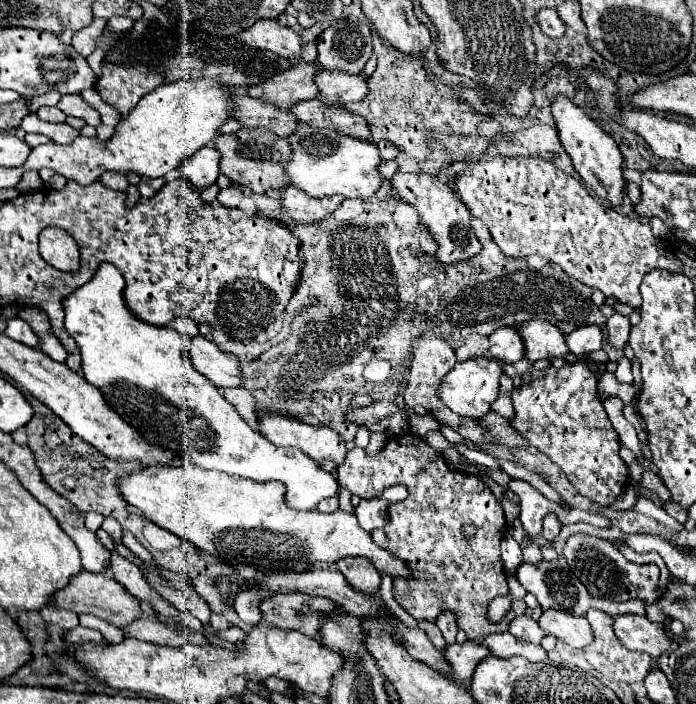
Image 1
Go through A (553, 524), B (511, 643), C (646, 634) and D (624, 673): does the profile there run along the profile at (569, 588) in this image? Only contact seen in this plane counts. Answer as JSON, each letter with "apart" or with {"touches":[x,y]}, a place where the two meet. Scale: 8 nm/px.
{"A":"apart","B":"apart","C":{"touches":[629,614]},"D":{"touches":[599,610]}}

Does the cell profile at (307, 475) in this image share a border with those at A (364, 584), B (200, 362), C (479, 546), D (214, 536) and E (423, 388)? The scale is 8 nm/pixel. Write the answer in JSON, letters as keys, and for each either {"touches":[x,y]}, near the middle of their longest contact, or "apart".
{"A":"apart","B":{"touches":[196,369]},"C":{"touches":[337,480]},"D":{"touches":[254,480]},"E":"apart"}

